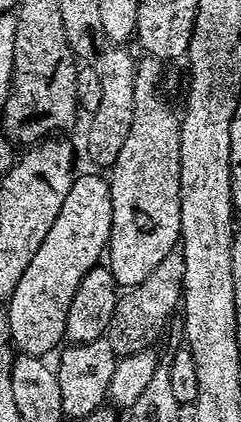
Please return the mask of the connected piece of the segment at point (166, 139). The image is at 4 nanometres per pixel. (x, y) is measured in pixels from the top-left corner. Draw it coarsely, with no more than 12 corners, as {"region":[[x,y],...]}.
{"region":[[141,56],[107,178],[106,268],[133,289],[180,240],[180,117]]}

